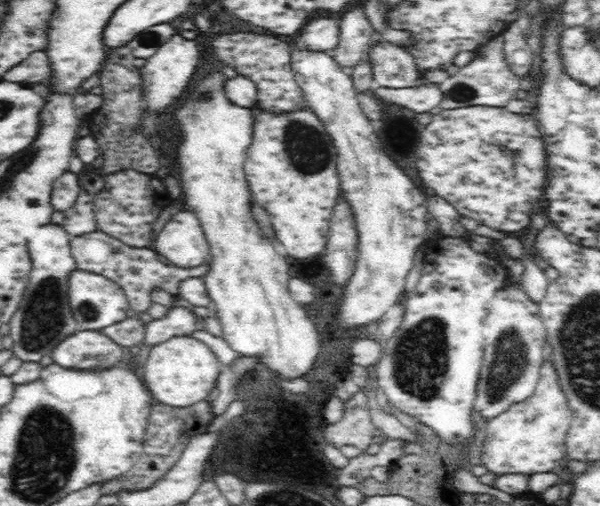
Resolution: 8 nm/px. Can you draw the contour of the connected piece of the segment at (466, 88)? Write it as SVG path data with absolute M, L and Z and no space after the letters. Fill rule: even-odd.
M503 35L493 36L488 43L473 51L475 58L458 68L457 73L449 75L438 86L443 92L441 109L463 108L463 106L477 107L506 107L508 102L515 99L521 87L520 78L509 69L505 61Z

